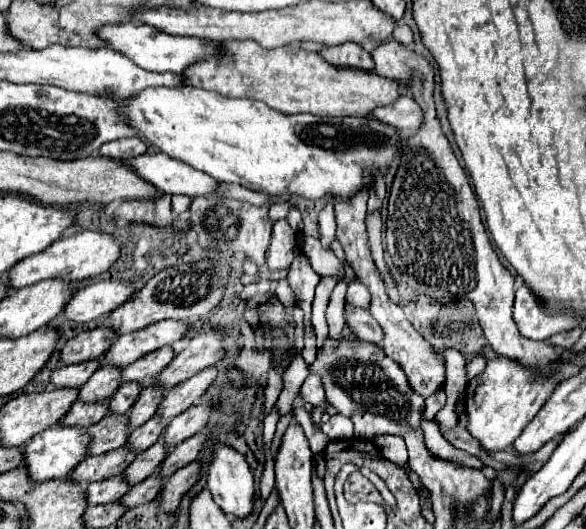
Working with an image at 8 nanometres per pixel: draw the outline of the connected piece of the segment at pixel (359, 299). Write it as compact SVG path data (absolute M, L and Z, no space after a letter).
M357 278L351 280L351 292L347 292L347 302L353 306L369 310L369 290Z

